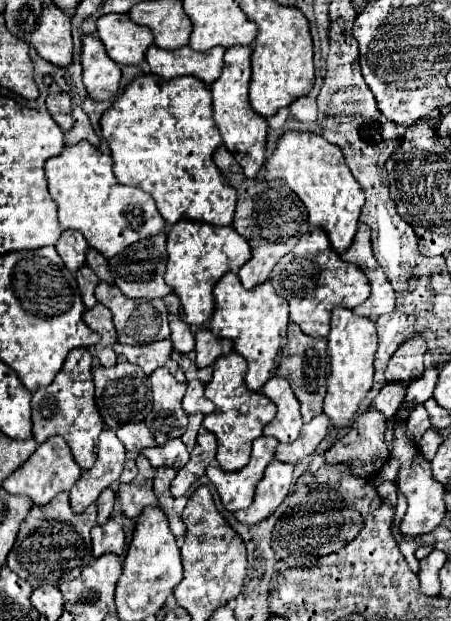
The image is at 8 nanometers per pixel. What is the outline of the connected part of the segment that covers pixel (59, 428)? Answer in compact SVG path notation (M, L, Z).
M87 349L69 351L57 379L45 389L37 389L31 399L33 407L33 439L43 443L51 435L61 435L81 469L91 469L95 463L97 439L103 431L103 419L95 405L95 387L91 379L91 353Z

